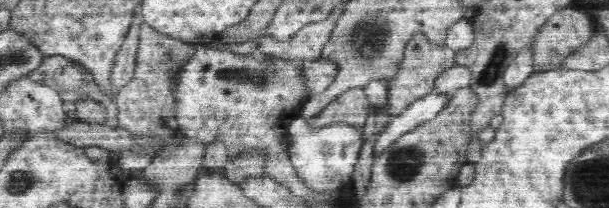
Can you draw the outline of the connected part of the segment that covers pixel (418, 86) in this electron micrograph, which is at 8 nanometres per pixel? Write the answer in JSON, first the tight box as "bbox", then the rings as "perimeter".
{"bbox":[386,31,456,117],"perimeter":[[[421,31],[413,32],[413,36],[405,42],[402,53],[403,56],[397,64],[397,70],[388,82],[386,103],[388,112],[394,117],[401,116],[416,100],[434,93],[439,75],[456,62],[455,50],[445,44],[442,46],[435,44]]]}

